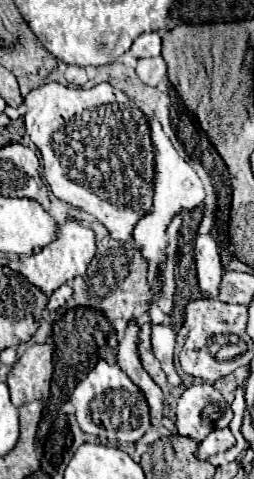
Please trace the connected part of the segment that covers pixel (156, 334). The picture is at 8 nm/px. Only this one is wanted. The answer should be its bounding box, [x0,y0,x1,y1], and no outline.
[152,326,180,386]

